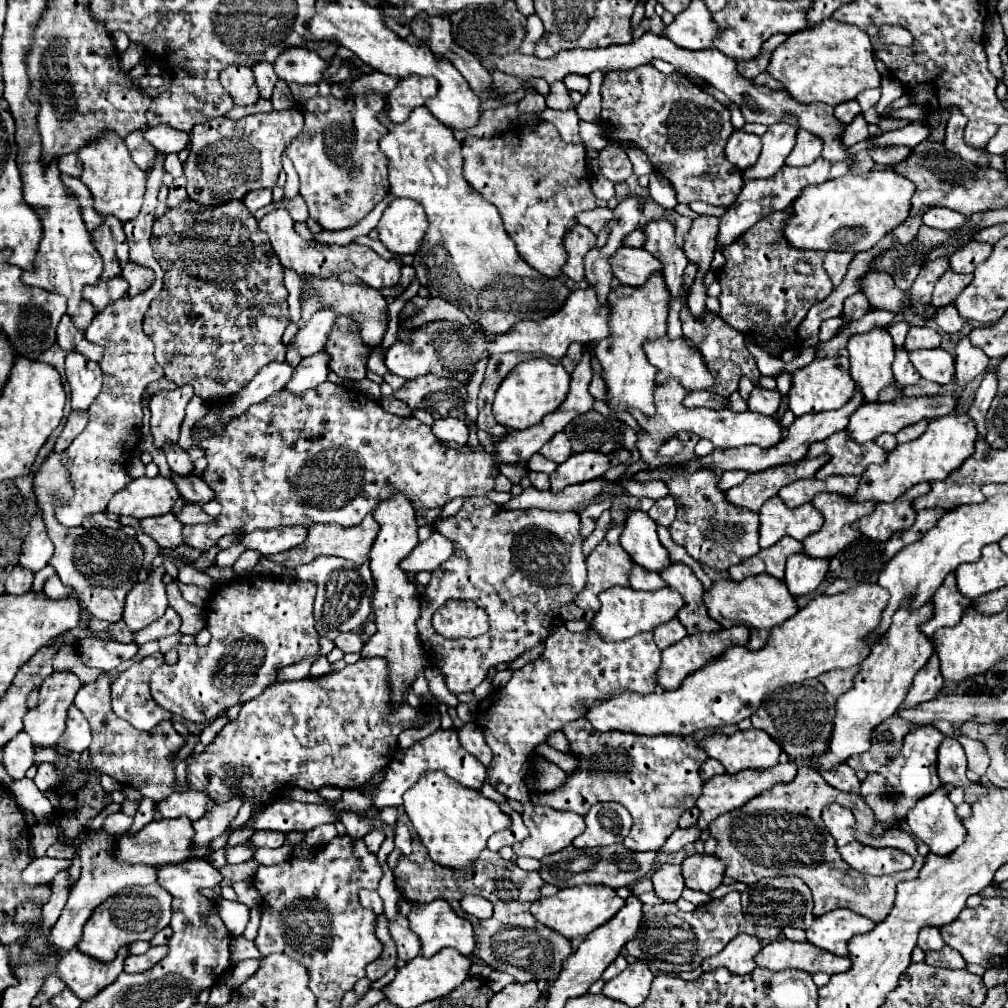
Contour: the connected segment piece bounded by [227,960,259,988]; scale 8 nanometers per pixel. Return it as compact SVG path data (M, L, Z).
M243 960L239 962L235 968L233 968L233 974L231 978L227 980L227 986L229 988L235 988L235 986L241 986L249 976L253 976L259 968L259 960Z

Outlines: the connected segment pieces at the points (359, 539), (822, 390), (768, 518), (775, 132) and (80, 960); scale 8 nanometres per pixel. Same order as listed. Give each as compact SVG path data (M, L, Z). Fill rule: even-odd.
M367 514L367 518L359 526L353 526L353 528L341 528L341 526L335 526L335 524L311 526L305 542L301 546L297 546L295 550L275 554L275 562L283 564L285 568L297 568L297 566L313 562L319 556L339 556L339 558L353 560L355 564L363 564L365 560L369 560L369 550L373 546L373 540L375 540L377 532L379 532L379 524L373 520L371 514Z
M817 358L809 366L793 372L793 386L789 390L789 408L795 416L817 414L827 410L837 410L845 406L855 394L855 382L851 382L849 374L849 358Z
M775 496L769 498L759 510L759 546L769 548L783 536L793 536L795 540L805 540L817 532L823 524L821 514L811 506L803 504L799 508L787 508Z
M787 116L779 124L773 124L761 136L763 150L761 150L757 162L745 170L743 182L775 176L783 168L785 158L789 156L789 152L795 146L795 134L797 134L797 128L795 128L795 120L791 116Z
M73 948L63 956L63 962L59 962L57 976L73 994L77 994L81 1000L89 1000L117 980L117 976L123 972L125 958L127 950L119 950L115 960L103 966L101 962L91 962L85 954L79 954L79 950Z

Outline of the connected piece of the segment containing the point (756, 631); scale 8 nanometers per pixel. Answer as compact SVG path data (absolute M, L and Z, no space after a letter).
M757 574L741 582L735 582L731 578L717 578L713 586L703 592L703 602L707 606L709 616L717 620L723 628L731 628L735 624L751 628L753 631L747 644L747 648L751 650L759 650L759 646L767 642L771 626L783 624L787 618L791 618L797 612L795 598L791 598L787 586L783 586L781 580L775 580L769 574Z

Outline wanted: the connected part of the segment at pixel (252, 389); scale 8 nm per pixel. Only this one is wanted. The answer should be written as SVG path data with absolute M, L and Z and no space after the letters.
M287 360L283 362L271 362L259 370L259 374L237 394L231 398L231 406L225 406L219 414L221 422L231 420L231 416L243 414L251 404L267 400L271 394L285 388L285 384L291 380L295 372L295 366L291 366Z

